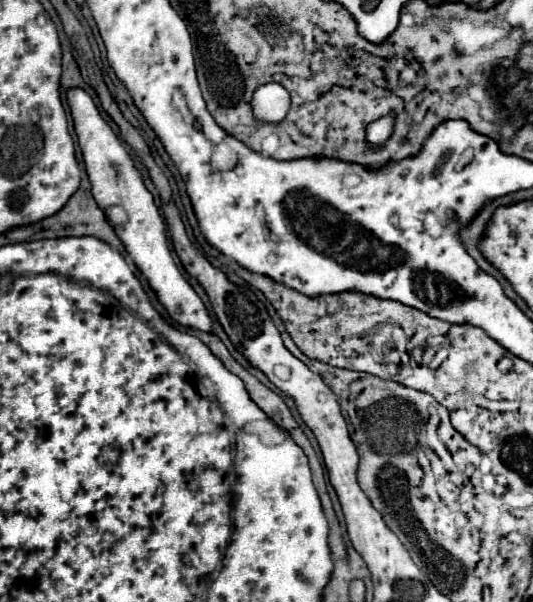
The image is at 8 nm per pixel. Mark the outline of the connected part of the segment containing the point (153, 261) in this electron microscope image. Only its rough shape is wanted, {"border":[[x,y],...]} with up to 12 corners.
{"border":[[69,89],[93,197],[171,319],[211,331],[169,253],[131,155],[83,89]]}

